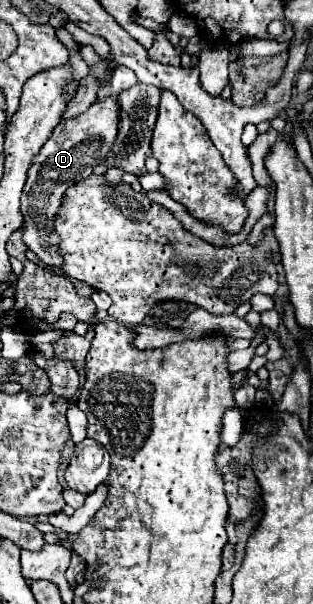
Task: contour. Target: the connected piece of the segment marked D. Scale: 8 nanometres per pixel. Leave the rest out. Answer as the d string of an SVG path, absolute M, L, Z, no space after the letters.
M116 97L98 99L90 105L88 111L84 111L78 117L62 121L52 137L46 141L42 151L34 157L34 163L28 171L28 181L24 185L22 193L22 215L24 215L24 243L28 249L32 249L40 265L50 269L62 267L62 257L58 255L58 237L54 233L54 219L60 207L60 199L64 191L78 181L84 181L92 169L106 159L106 153L110 153L118 133L118 101Z

